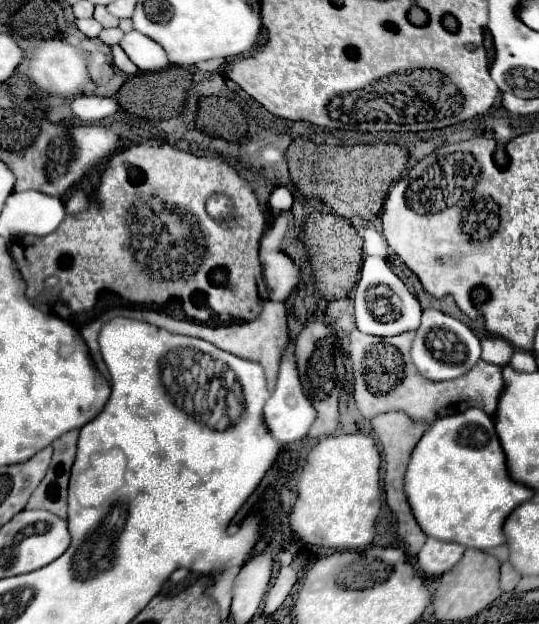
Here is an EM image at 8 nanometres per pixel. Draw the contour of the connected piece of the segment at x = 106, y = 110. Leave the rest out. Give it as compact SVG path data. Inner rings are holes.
M81 95L81 97L75 97L71 103L73 115L83 121L101 121L101 119L113 115L117 109L119 109L119 103L115 97Z

